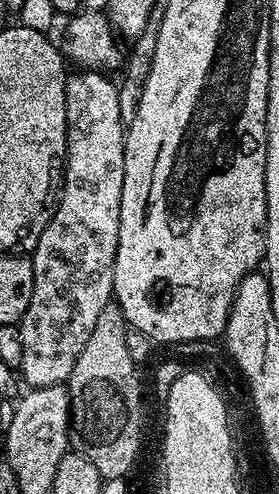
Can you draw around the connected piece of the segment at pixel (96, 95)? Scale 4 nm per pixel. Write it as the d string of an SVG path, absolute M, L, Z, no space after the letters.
M76 71L64 83L66 95L66 119L68 120L68 155L62 170L62 184L58 189L56 208L52 211L52 221L46 223L42 235L38 239L35 249L30 256L34 267L34 295L30 295L30 307L26 307L26 315L18 326L22 335L22 363L18 373L25 386L41 389L51 385L64 385L68 380L70 371L74 371L74 363L78 363L78 355L86 347L86 339L90 339L90 331L94 331L94 323L101 313L113 300L112 280L114 279L114 263L118 251L118 223L120 222L120 208L122 207L122 175L124 174L124 135L126 122L122 120L122 111L118 111L118 95L120 94L117 82L103 72Z

